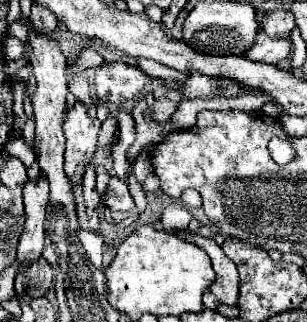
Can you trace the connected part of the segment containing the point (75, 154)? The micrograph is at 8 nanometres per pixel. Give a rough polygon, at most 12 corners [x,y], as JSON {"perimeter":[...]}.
{"perimeter":[[65,114],[65,174],[75,186],[97,150],[99,120]]}

